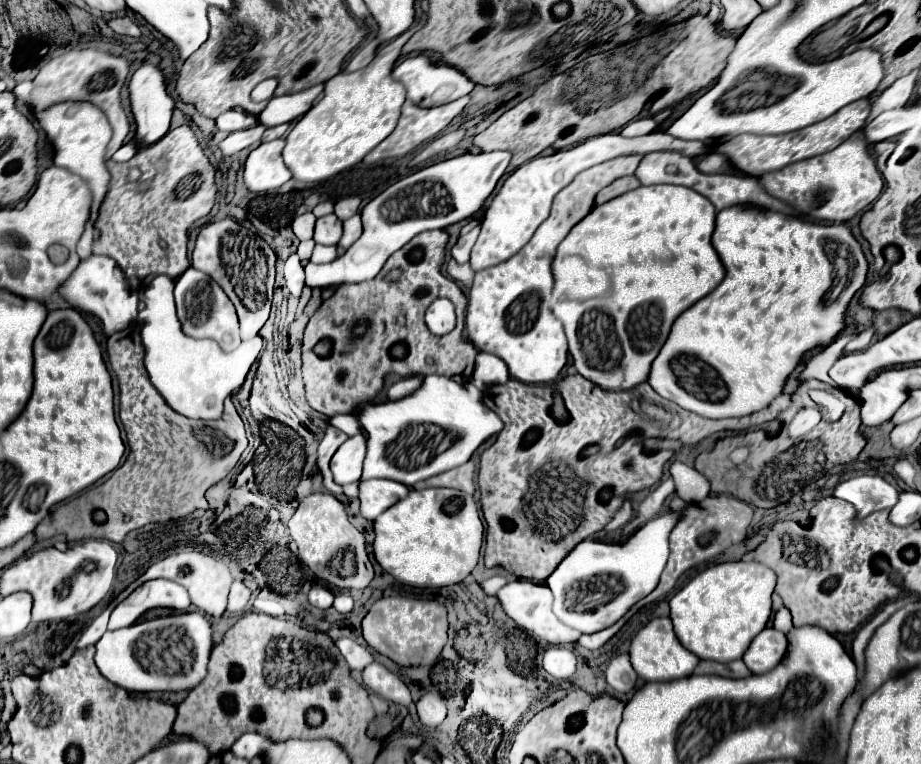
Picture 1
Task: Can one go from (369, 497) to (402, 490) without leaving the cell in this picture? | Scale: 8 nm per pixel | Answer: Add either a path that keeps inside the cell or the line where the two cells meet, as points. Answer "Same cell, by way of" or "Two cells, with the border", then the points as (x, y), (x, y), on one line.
Same cell, by way of (371, 494)

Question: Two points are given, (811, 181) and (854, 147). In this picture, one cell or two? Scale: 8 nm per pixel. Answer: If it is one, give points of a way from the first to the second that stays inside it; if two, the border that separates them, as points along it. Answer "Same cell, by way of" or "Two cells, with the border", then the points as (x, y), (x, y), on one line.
Same cell, by way of (833, 173)

